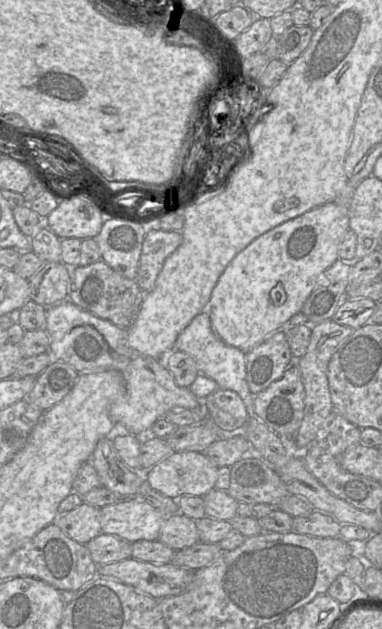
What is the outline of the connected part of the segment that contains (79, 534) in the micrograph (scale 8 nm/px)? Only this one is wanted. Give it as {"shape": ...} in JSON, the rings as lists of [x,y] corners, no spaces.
{"shape":[[[82,503],[53,522],[72,540],[86,545],[102,534],[99,508]]]}

